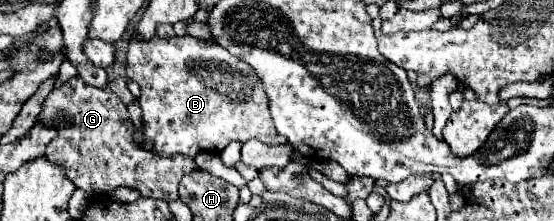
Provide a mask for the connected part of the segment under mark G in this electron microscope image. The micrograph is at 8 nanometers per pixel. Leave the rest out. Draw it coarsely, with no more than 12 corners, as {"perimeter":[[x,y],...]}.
{"perimeter":[[78,76],[36,122],[46,158],[90,196],[174,202],[196,162],[136,144],[124,102]]}

